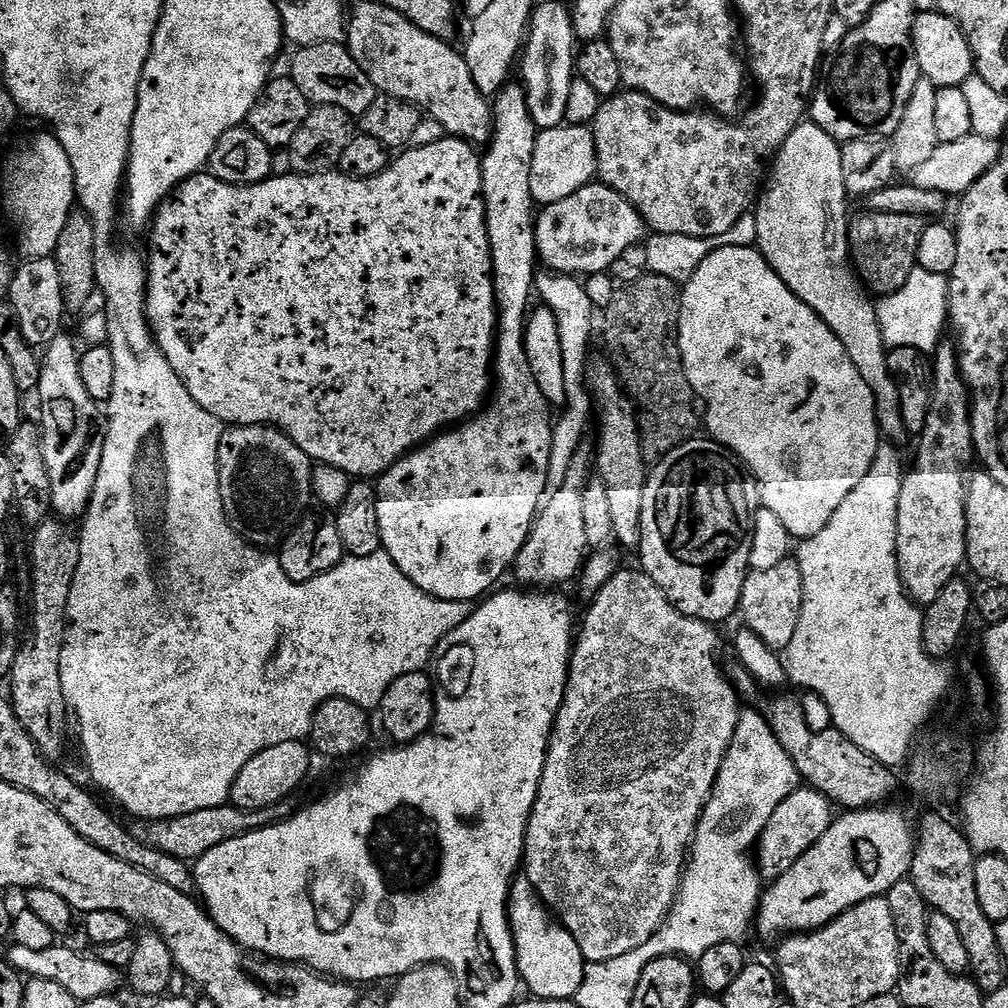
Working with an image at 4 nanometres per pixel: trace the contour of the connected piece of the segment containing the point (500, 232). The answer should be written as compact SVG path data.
M506 83L494 97L492 139L483 149L480 162L486 230L492 255L492 281L496 287L498 309L494 380L500 383L500 389L496 397L495 392L491 397L492 405L490 400L487 407L459 426L453 426L433 436L427 444L413 448L407 456L400 457L394 466L390 466L390 470L383 472L374 484L383 551L388 553L398 570L414 582L414 586L439 600L476 602L497 587L495 584L503 578L504 571L515 565L532 523L536 521L540 511L538 498L542 498L542 490L546 490L546 470L550 470L554 416L548 413L549 402L542 390L538 390L534 374L530 374L530 362L524 349L524 326L528 323L538 275L538 212L530 194L530 162L538 129L530 118L530 106L526 106L523 83L515 83Z

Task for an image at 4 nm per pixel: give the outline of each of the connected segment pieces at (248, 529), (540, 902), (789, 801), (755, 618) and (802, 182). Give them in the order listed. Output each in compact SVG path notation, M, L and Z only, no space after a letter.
M241 424L225 427L218 450L218 478L222 506L230 526L248 543L265 550L283 544L284 537L309 511L312 498L314 461L280 429L267 424Z
M520 874L512 881L511 894L508 896L508 921L512 927L514 950L516 951L516 965L520 971L520 979L525 989L529 988L533 997L542 1000L570 1000L575 997L576 991L582 986L586 961L582 950L578 950L578 942L574 942L571 934L564 929L555 916L548 911L544 899L534 890L528 877Z
M807 786L795 788L784 799L782 806L770 814L770 822L766 822L760 839L754 845L754 863L759 875L763 879L765 876L768 882L782 878L782 874L786 874L786 870L790 870L790 866L794 866L794 862L798 862L798 858L802 858L802 854L806 854L806 850L810 850L810 846L826 834L826 830L830 830L833 819L834 805L831 800Z
M794 558L778 562L778 566L770 570L749 571L746 582L742 586L742 598L738 609L739 619L743 627L748 628L766 646L773 650L782 650L790 646L794 638L794 630L798 630L798 618L802 614L802 570Z
M801 122L786 138L780 147L776 159L770 165L766 183L754 205L754 215L758 222L758 234L755 247L766 258L768 265L786 282L792 291L842 342L842 350L850 354L850 362L854 362L854 370L862 374L862 382L870 386L876 399L876 421L880 423L880 431L889 441L905 439L906 433L902 422L902 410L898 402L896 383L888 369L889 349L882 338L882 330L878 326L878 314L873 297L869 295L860 283L848 254L848 225L850 197L846 190L846 182L842 179L842 144L826 130L811 122Z

